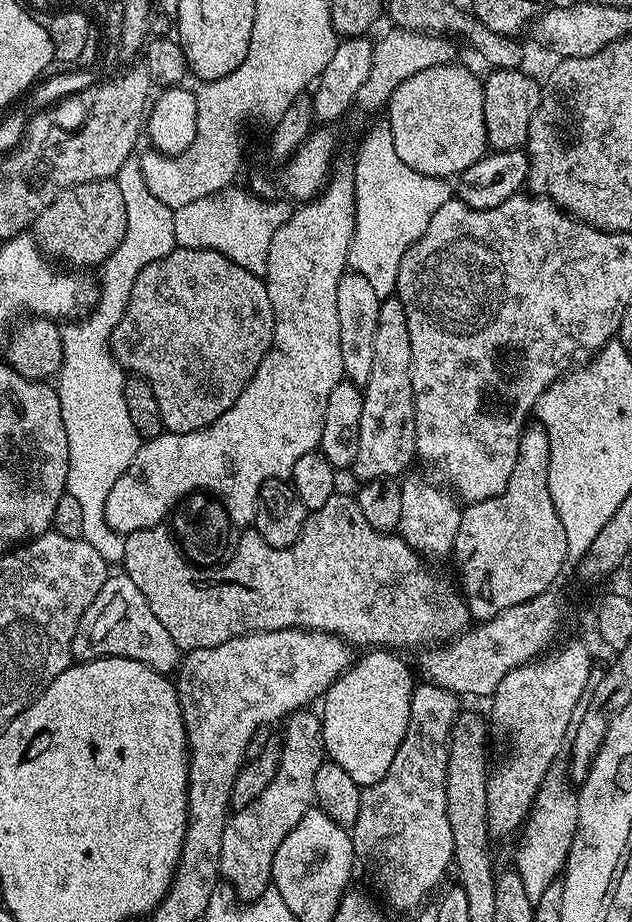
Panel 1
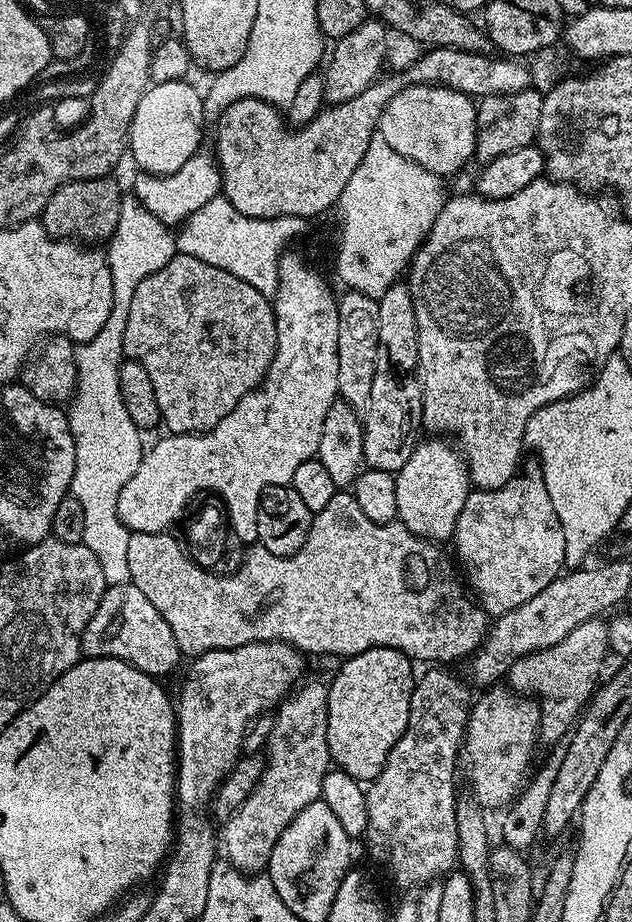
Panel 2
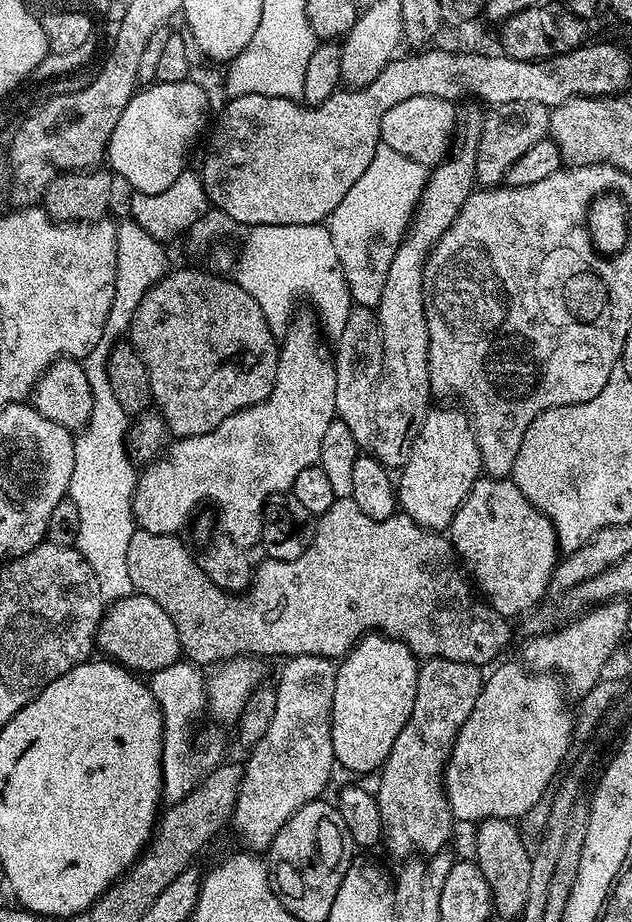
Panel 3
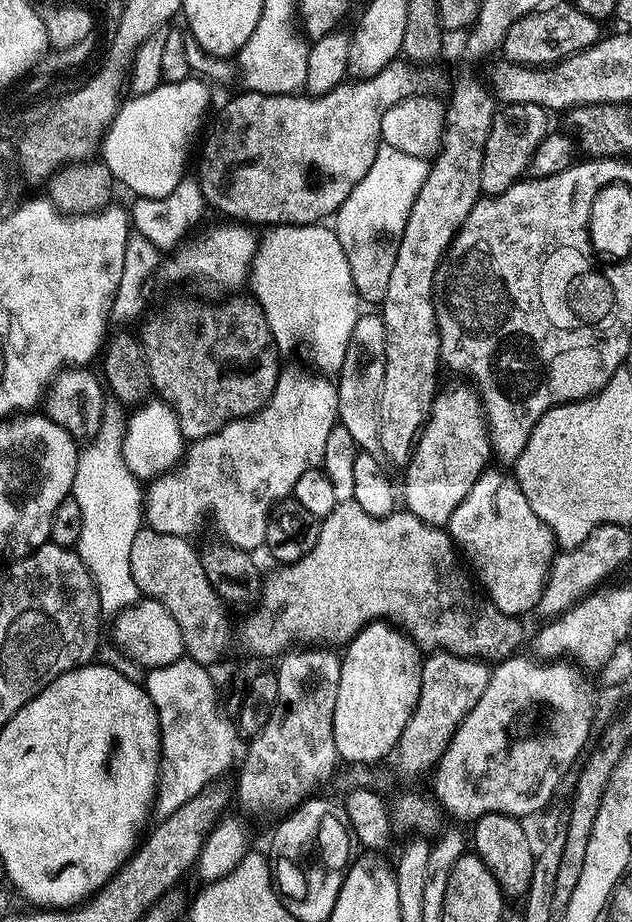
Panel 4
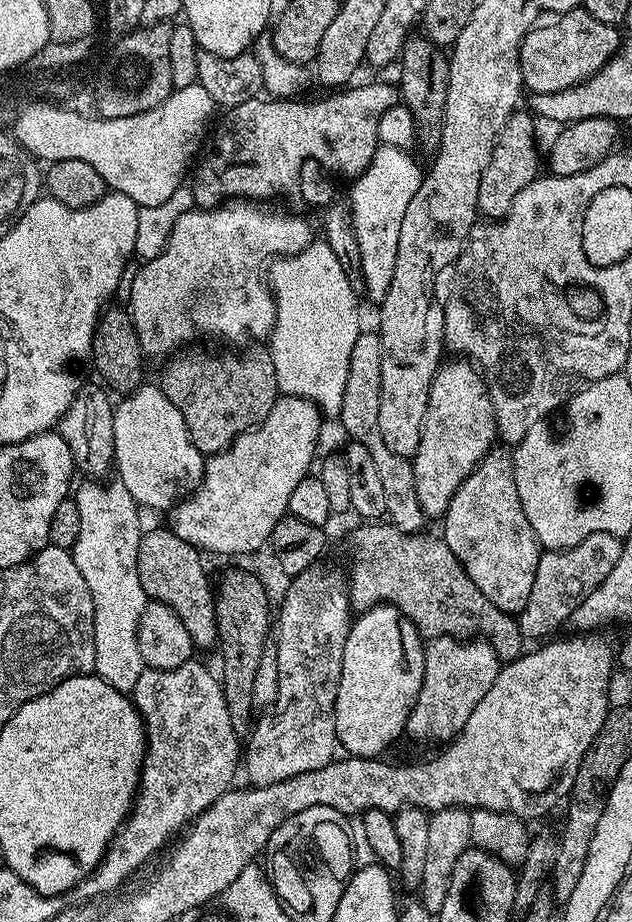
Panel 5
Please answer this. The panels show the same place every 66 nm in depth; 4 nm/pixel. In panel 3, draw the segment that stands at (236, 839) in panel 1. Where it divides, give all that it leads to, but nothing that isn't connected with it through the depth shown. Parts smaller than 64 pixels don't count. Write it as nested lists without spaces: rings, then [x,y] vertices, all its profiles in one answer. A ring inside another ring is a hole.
[[[293,656],[280,672],[280,681],[275,681],[276,705],[274,718],[262,742],[247,753],[244,777],[238,794],[236,808],[232,811],[231,827],[236,827],[245,849],[253,854],[264,854],[271,849],[274,838],[294,818],[302,806],[325,795],[324,787],[332,776],[336,755],[332,745],[332,707],[334,706],[334,682],[337,665],[327,656]]]

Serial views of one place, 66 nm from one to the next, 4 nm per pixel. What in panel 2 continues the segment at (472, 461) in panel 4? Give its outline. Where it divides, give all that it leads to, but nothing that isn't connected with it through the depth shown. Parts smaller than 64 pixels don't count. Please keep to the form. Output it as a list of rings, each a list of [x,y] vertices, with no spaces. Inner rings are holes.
[[[444,438],[428,439],[432,440],[421,439],[417,443],[410,458],[406,458],[406,466],[402,466],[402,470],[395,473],[398,486],[398,519],[401,524],[406,526],[406,530],[418,534],[424,540],[451,541],[456,534],[458,514],[462,514],[462,506],[466,506],[466,498],[470,491],[468,464],[464,461],[463,455],[455,443]]]

